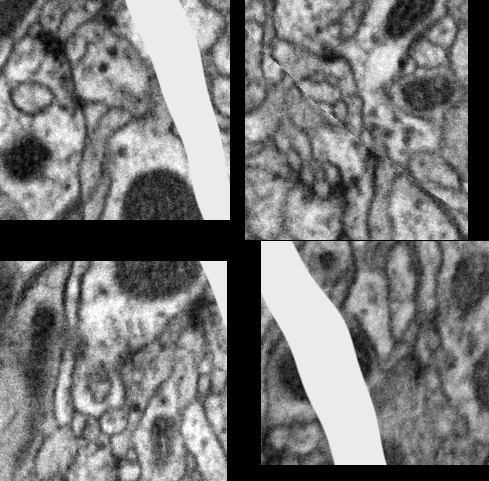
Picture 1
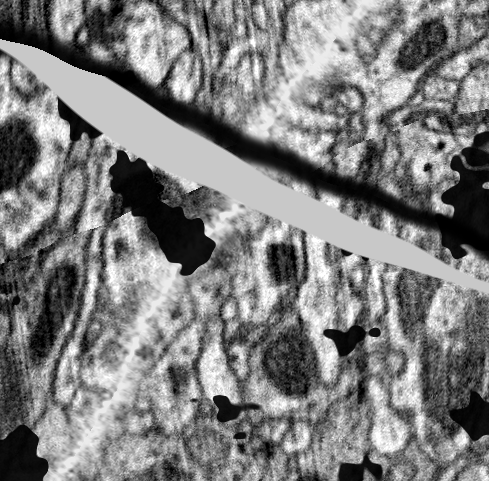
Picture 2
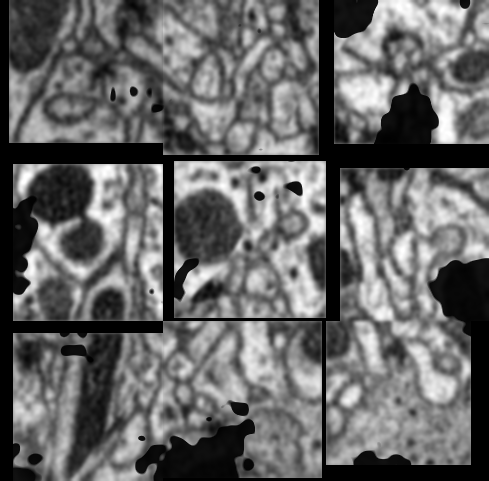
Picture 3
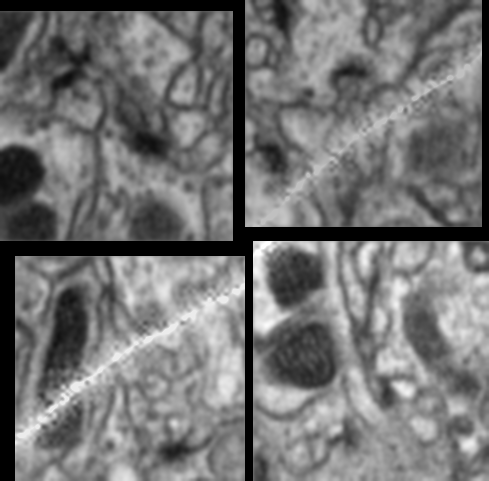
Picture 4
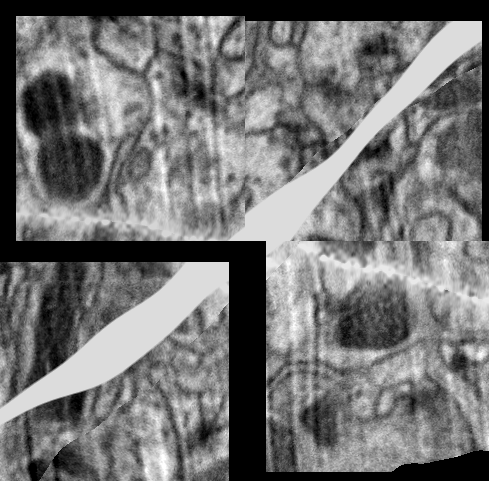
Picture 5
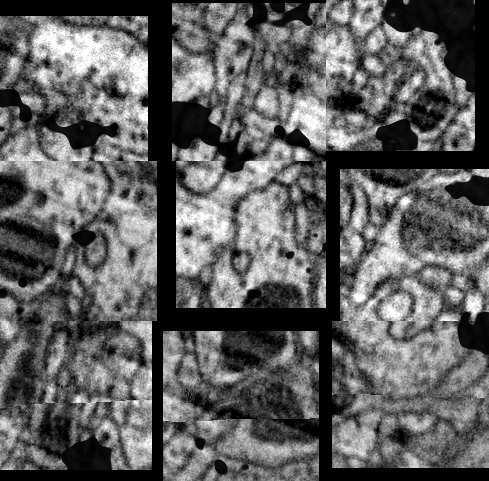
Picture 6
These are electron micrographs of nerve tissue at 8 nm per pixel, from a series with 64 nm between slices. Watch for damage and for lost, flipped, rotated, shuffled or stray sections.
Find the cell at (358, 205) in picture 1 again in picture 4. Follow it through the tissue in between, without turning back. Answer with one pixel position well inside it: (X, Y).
(306, 130)

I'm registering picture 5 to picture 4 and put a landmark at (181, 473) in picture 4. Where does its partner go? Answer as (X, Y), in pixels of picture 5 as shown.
(212, 453)

